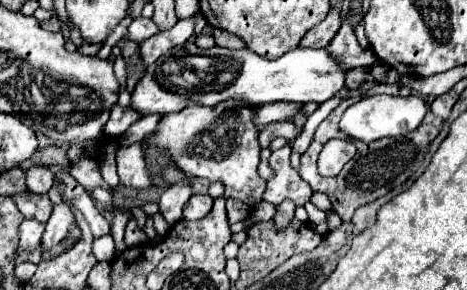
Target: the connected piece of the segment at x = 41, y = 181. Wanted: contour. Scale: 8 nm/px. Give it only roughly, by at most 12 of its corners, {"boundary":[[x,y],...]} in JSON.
{"boundary":[[44,166],[26,172],[27,189],[47,193],[54,174]]}

